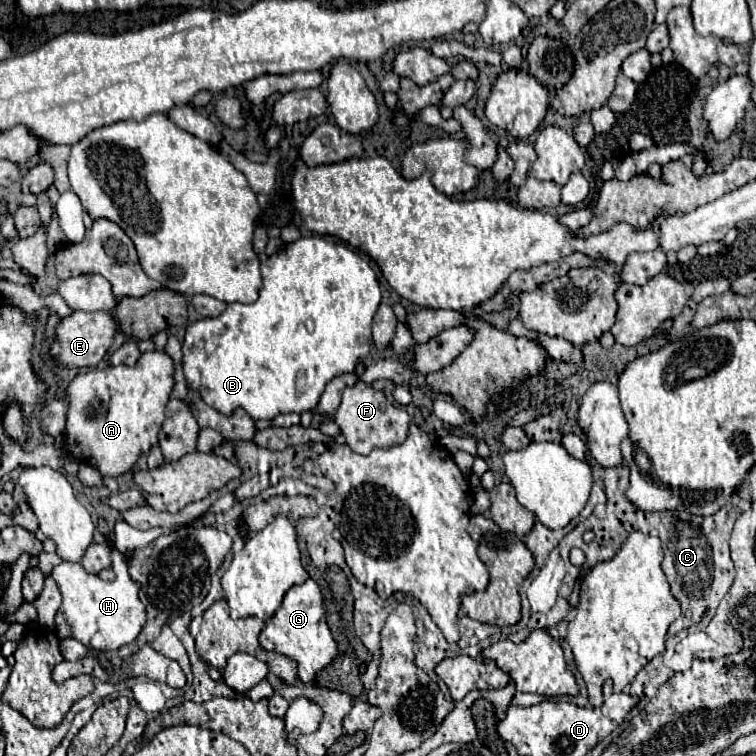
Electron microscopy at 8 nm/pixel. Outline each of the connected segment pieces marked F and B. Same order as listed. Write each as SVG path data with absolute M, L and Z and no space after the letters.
M357 381L351 387L345 387L343 391L343 401L333 415L333 421L341 427L341 433L347 439L347 445L361 455L369 455L371 449L375 447L391 447L399 445L407 439L407 429L409 429L409 415L405 409L397 409L387 401L383 391L375 391L369 383Z
M301 237L301 239L297 239L295 243L287 245L283 251L279 251L279 253L271 255L267 261L263 261L260 265L260 271L262 287L255 303L249 303L249 305L229 303L229 307L219 317L201 319L201 321L195 321L193 325L187 327L185 341L183 341L183 371L185 371L187 383L201 393L201 399L207 405L211 405L213 409L217 409L223 415L231 415L237 407L243 407L253 419L273 419L279 413L311 411L311 409L317 407L317 401L319 401L325 385L337 375L353 373L357 363L363 361L371 351L371 321L373 321L373 317L379 309L379 303L381 303L381 289L379 289L375 271L369 267L369 263L365 259L361 259L349 247L329 243L321 237Z

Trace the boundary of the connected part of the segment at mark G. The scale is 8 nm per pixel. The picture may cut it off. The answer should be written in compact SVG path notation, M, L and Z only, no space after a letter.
M307 579L301 585L293 585L285 593L281 607L275 611L275 615L267 621L267 627L261 631L259 643L263 649L277 651L295 659L299 669L299 679L303 683L313 681L315 675L333 661L333 657L337 655L337 645L327 627L321 589L313 579Z

